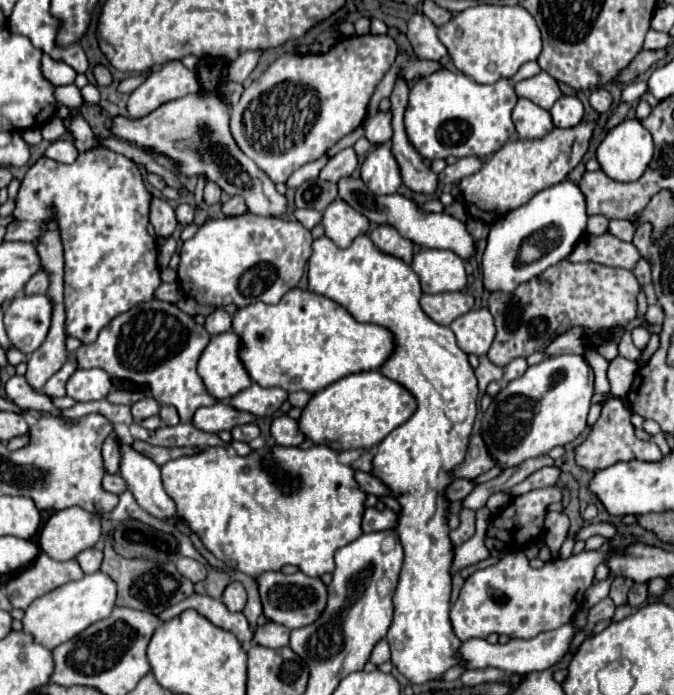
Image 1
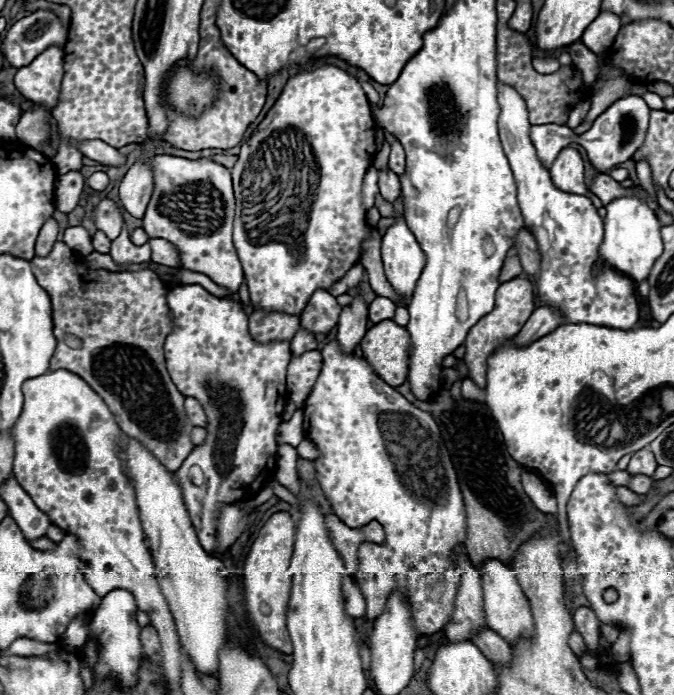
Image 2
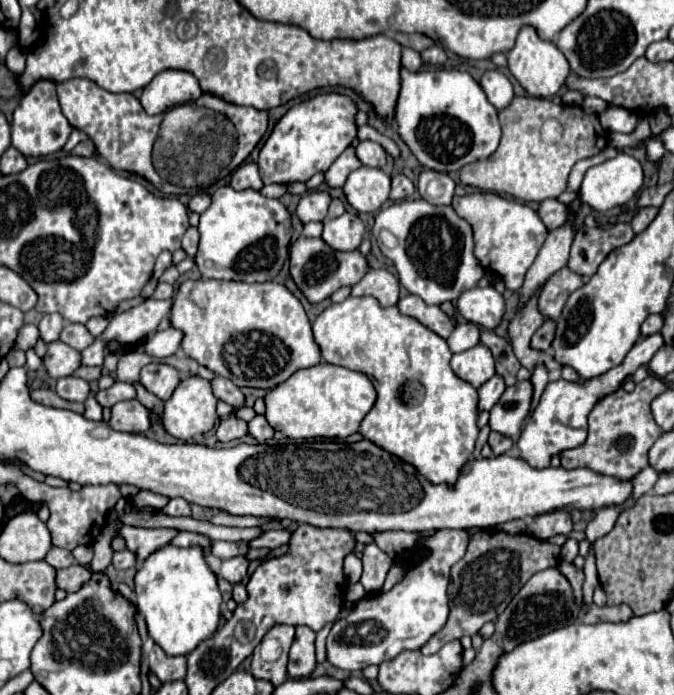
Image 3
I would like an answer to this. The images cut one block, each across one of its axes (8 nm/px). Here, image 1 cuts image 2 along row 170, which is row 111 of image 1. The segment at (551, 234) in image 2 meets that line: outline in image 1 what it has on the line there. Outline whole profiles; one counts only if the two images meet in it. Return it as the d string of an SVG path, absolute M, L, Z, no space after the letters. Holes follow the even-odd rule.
M518 98L518 104L512 112L512 120L522 140L538 140L554 128L550 112L526 98Z

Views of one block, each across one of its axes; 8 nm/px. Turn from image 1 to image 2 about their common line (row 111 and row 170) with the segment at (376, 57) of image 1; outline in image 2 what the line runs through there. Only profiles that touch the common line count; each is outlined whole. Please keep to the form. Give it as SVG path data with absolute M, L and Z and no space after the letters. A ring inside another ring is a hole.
M320 66L314 68L312 72L304 72L298 76L292 76L276 100L276 104L270 108L266 118L260 122L256 132L242 144L242 152L238 156L236 166L232 168L232 180L234 180L234 192L236 192L236 218L234 218L234 246L238 250L238 258L242 262L244 274L246 274L246 284L250 290L250 300L254 310L264 310L268 312L284 312L284 314L302 314L306 308L310 296L316 290L330 290L336 282L340 282L346 272L360 260L362 256L362 242L370 234L370 224L366 218L366 208L362 206L362 178L366 170L372 166L374 156L376 156L376 142L374 142L374 120L372 120L372 110L370 102L352 76L348 76L344 70L334 68L334 66Z

